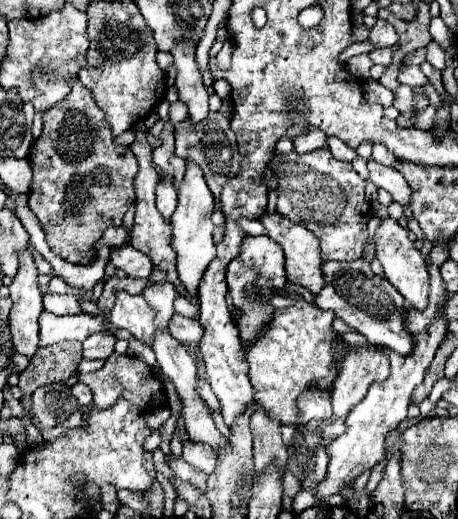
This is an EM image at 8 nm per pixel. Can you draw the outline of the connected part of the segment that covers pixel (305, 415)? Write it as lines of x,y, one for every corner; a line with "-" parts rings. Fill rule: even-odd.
316,388
310,392
304,392
298,398
300,406
300,424
308,424
310,420
320,420
320,418
330,418
332,416
332,406
330,406
330,396
324,392
318,392

